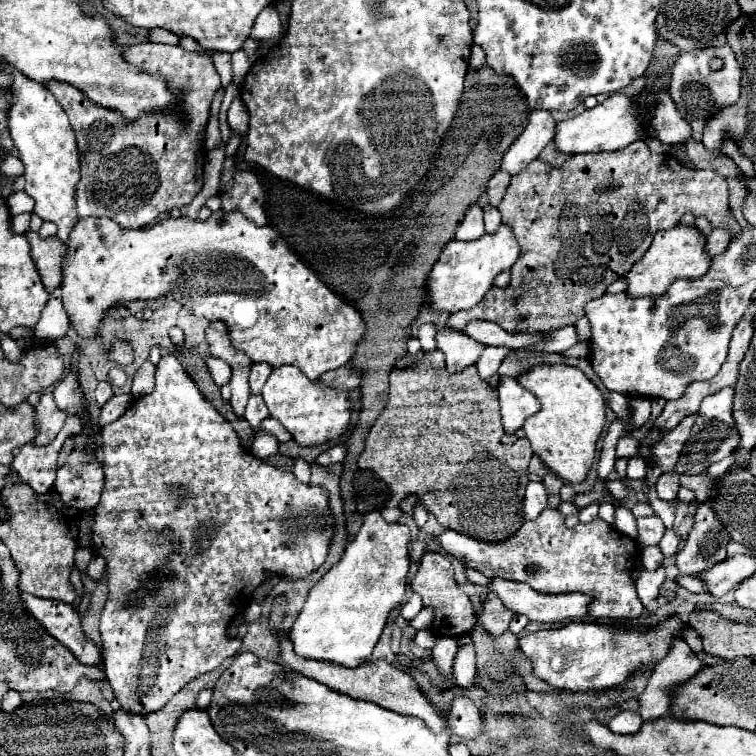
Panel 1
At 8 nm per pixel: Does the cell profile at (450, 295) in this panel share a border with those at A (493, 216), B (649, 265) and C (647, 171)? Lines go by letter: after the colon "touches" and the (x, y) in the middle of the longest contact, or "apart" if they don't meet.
A: touches (496, 230)
B: apart
C: touches (516, 243)

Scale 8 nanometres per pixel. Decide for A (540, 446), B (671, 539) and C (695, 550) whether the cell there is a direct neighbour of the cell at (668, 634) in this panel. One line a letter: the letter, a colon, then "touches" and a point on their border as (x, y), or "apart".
A: apart
B: apart
C: apart

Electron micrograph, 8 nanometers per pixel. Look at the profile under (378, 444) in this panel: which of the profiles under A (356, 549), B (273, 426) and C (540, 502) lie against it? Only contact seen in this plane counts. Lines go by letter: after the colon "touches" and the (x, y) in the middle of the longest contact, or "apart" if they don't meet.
A: touches (385, 519)
B: apart
C: touches (523, 501)

